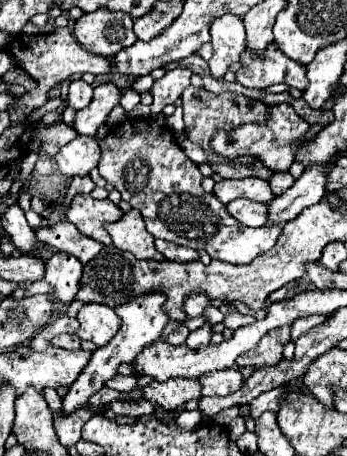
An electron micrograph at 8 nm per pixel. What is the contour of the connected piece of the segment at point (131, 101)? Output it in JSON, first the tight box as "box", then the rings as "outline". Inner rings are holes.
{"box":[121,88,139,114],"outline":[[[127,88],[125,90],[125,94],[121,96],[121,106],[123,106],[123,110],[125,110],[125,114],[129,114],[135,106],[137,106],[137,98],[139,98],[139,94],[137,92],[133,92],[131,88]]]}

